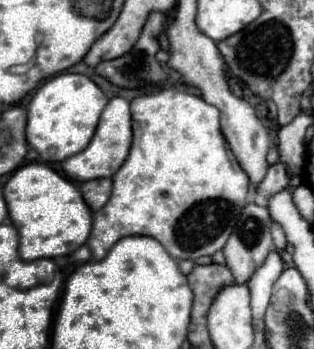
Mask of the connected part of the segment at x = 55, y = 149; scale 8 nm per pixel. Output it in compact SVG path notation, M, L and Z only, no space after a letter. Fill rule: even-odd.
M65 71L37 88L29 102L27 116L27 144L39 152L43 161L49 164L63 162L65 158L81 152L95 134L95 124L99 122L101 110L109 98L103 90L91 82L87 76Z

